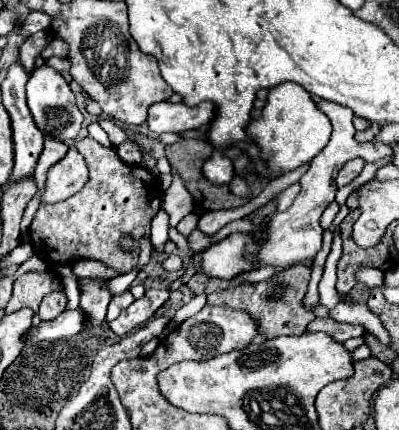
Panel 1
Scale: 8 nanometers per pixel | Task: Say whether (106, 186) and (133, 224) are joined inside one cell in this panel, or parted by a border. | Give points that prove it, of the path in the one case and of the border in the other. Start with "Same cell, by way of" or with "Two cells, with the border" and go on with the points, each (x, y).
Same cell, by way of (122, 188), (134, 195)

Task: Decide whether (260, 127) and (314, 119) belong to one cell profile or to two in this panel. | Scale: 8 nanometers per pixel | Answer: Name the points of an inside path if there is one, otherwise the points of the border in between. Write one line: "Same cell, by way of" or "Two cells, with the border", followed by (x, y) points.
Same cell, by way of (295, 130)

